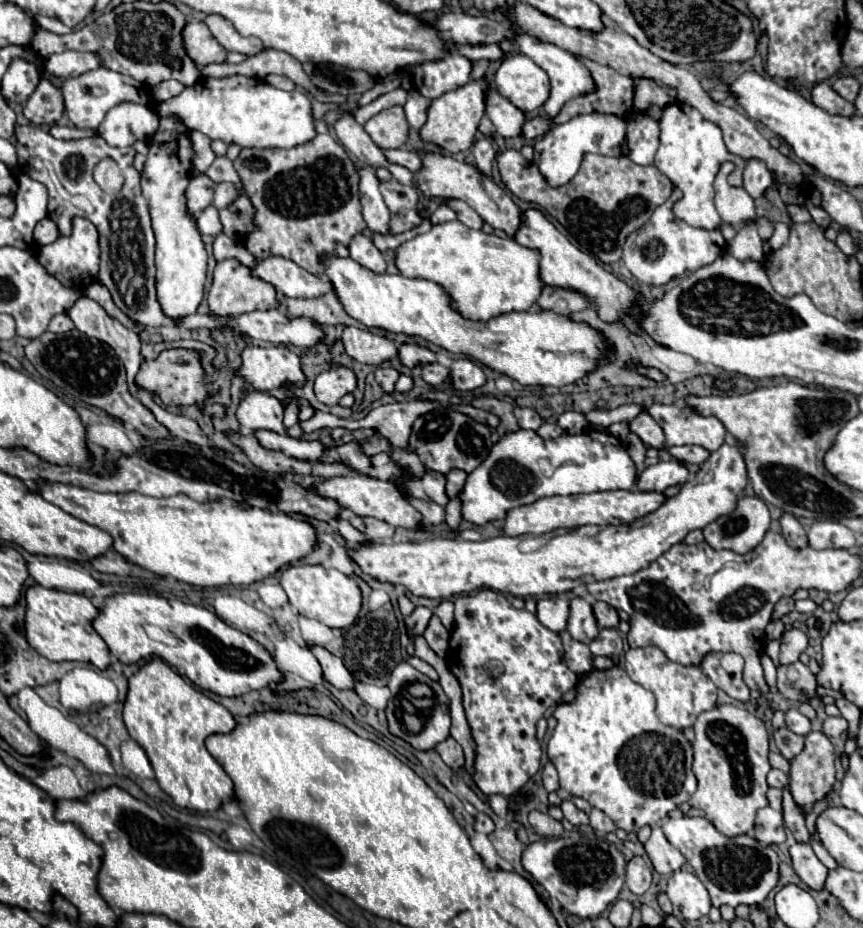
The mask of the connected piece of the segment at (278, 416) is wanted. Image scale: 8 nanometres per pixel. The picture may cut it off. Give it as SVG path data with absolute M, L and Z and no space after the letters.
M245 392L237 410L237 418L241 430L273 430L277 434L285 434L283 426L283 406L277 398L263 392Z

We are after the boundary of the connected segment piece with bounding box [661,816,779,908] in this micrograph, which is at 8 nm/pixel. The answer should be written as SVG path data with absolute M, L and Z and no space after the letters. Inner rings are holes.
M681 816L665 822L663 834L671 846L675 846L695 868L697 878L707 888L713 906L729 904L759 904L767 898L767 894L777 886L779 878L779 858L775 850L761 846L753 836L723 836L707 818L689 818Z

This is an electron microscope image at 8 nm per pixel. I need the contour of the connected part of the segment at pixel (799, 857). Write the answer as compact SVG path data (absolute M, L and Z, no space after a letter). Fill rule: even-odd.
M797 842L789 848L791 854L791 862L793 862L793 870L797 872L797 876L809 886L809 888L825 888L825 878L827 878L827 868L817 860L815 852L811 850L811 846L805 842Z

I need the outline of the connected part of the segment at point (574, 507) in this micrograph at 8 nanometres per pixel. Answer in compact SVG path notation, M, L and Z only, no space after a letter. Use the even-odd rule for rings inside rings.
M607 490L593 494L577 494L577 496L551 496L541 498L529 506L513 508L505 518L505 534L521 536L521 534L547 534L557 528L577 528L585 524L631 524L637 518L643 518L655 512L667 498L661 492L629 492L629 490Z

